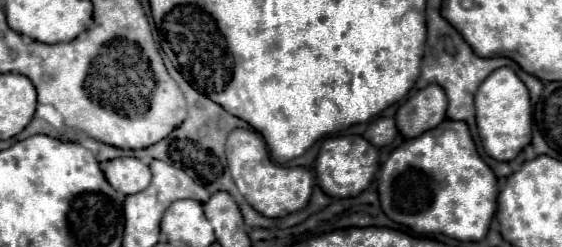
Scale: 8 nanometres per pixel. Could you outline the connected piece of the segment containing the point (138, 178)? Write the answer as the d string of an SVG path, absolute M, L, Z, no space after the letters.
M121 157L101 163L101 169L107 177L107 181L117 189L119 193L133 195L145 189L151 181L151 169L141 159L135 157Z

